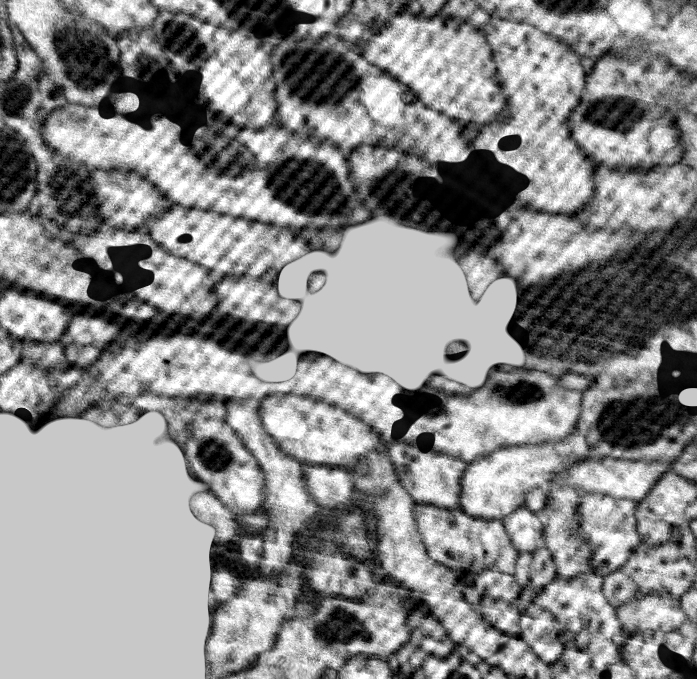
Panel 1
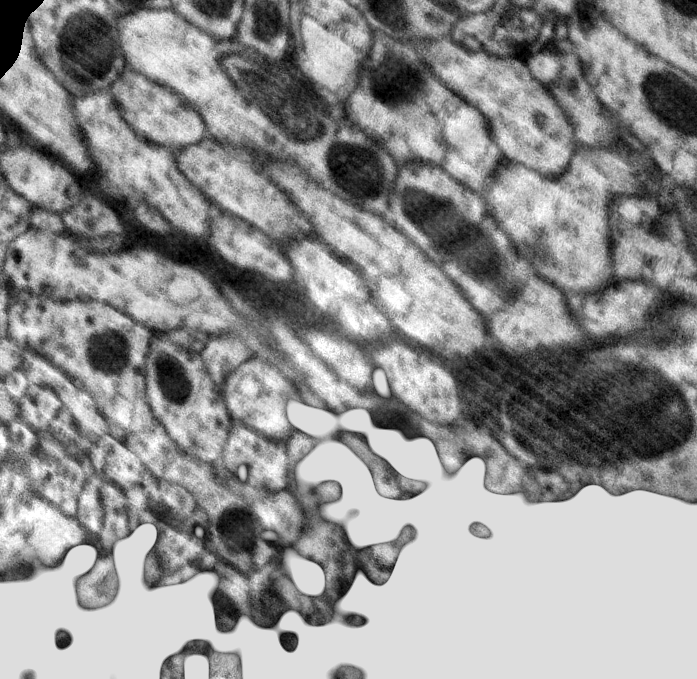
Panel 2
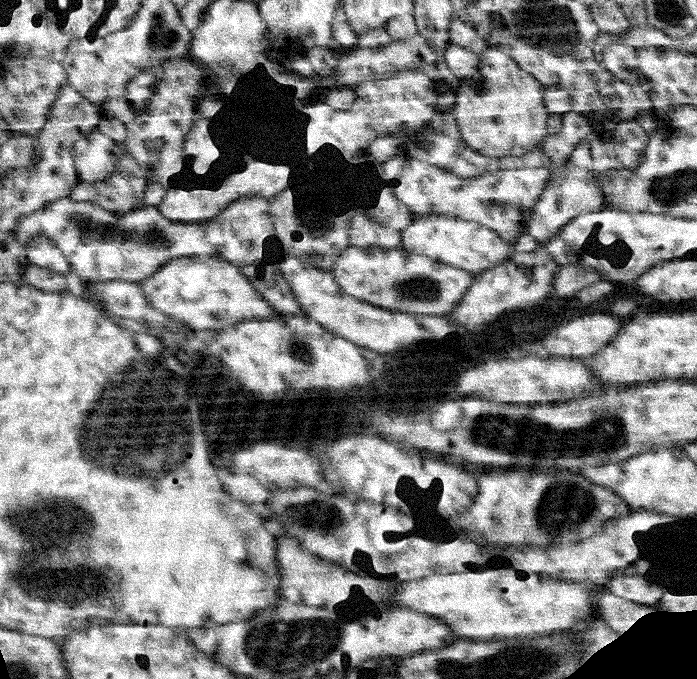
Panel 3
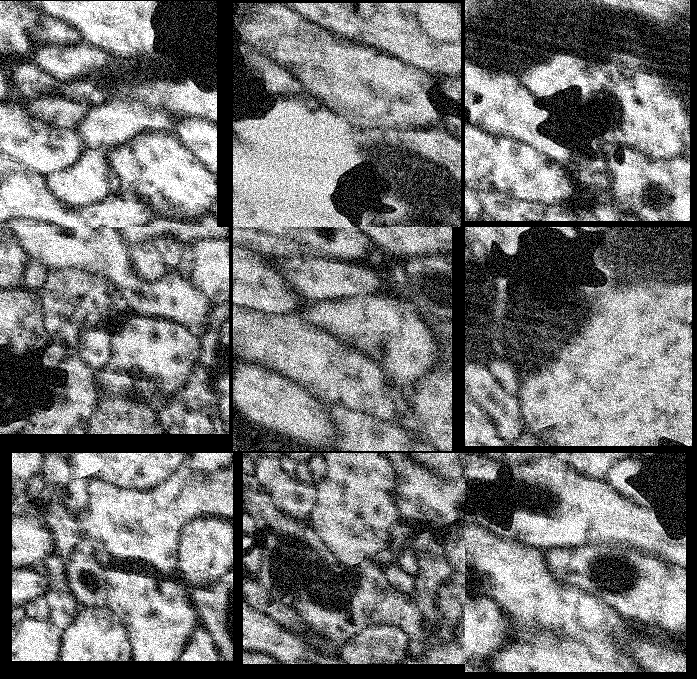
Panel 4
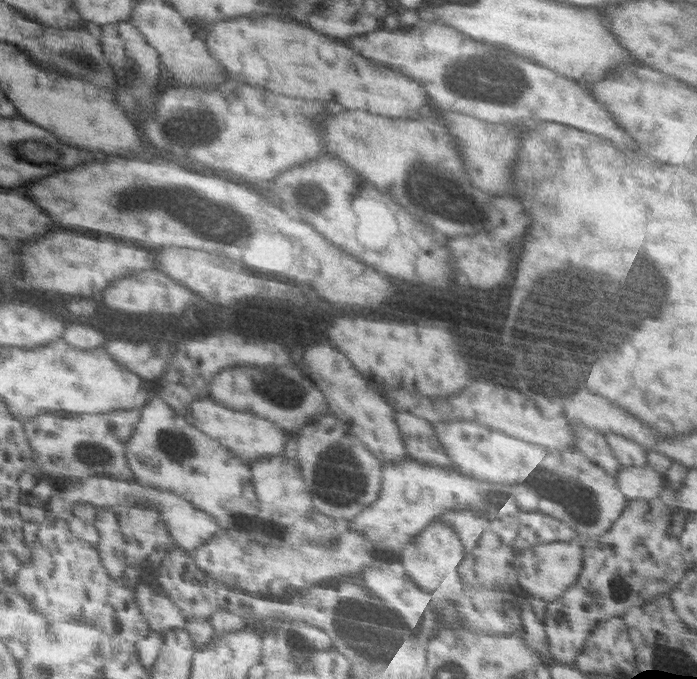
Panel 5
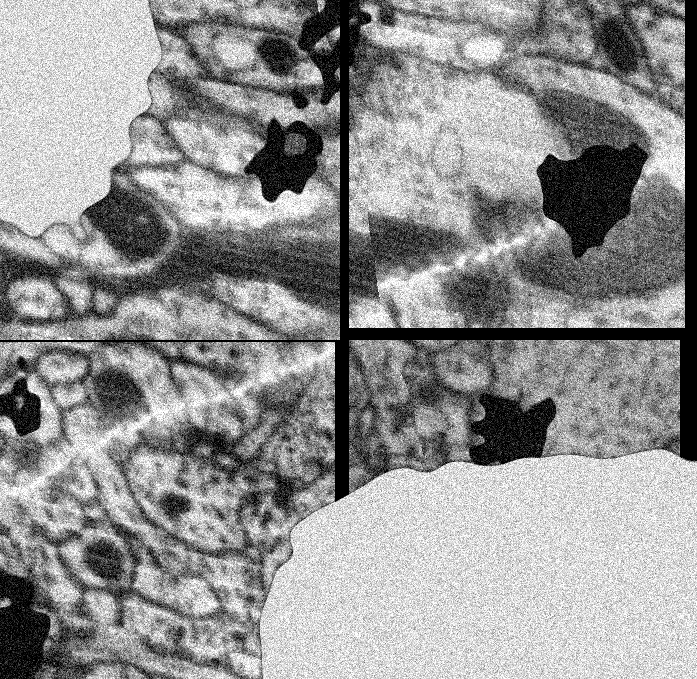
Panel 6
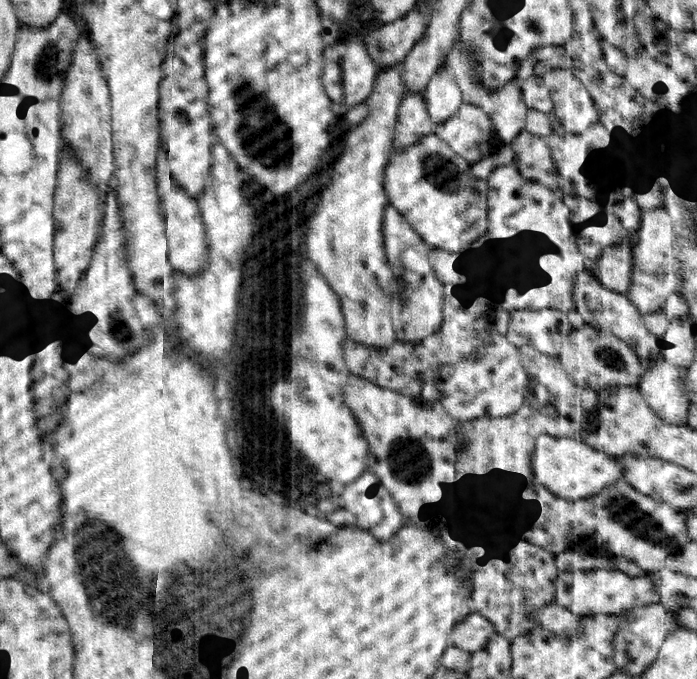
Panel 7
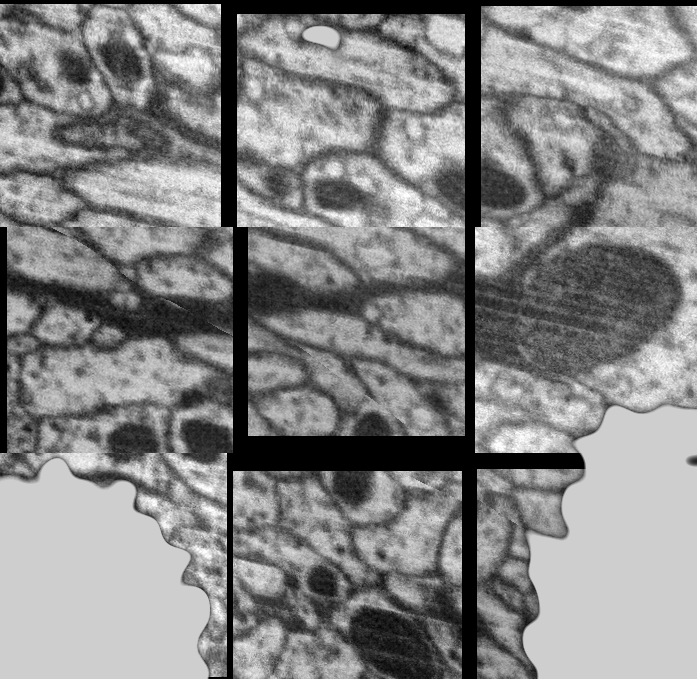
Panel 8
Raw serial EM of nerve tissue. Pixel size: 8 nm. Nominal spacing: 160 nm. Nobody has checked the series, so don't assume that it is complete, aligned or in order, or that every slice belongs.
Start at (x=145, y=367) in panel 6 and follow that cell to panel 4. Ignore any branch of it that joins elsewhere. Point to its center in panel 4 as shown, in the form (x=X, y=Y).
(x=166, y=174)

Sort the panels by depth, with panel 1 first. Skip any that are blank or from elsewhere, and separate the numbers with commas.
1, 2, 8, 5, 3, 4, 7, 6

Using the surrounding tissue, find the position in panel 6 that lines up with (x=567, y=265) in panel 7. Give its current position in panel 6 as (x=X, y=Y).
(x=213, y=544)

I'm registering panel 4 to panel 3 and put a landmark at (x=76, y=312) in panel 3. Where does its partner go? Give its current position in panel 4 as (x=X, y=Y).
(x=609, y=429)

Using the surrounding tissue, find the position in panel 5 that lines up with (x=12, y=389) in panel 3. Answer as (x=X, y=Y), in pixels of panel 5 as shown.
(x=695, y=369)

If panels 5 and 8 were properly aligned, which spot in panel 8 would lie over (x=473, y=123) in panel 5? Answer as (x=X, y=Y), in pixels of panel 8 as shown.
(x=486, y=107)

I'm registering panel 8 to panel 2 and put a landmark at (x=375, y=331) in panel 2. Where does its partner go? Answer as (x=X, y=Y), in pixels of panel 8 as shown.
(x=374, y=299)

